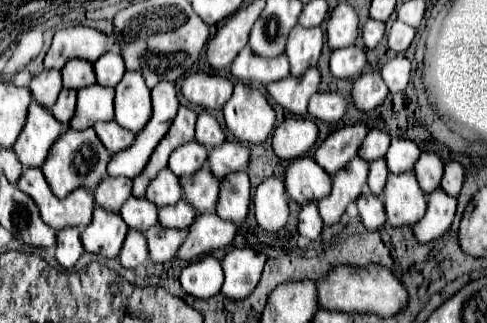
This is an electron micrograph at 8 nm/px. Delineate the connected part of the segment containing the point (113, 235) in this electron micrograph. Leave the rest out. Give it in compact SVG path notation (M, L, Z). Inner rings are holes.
M95 206L91 224L81 232L81 242L85 252L115 258L123 246L125 234L127 224L119 214L107 214L107 210L99 210L99 206Z

